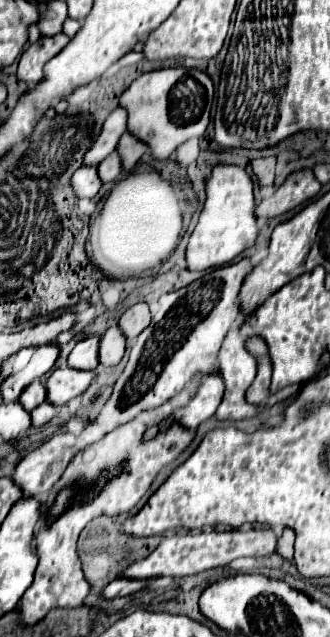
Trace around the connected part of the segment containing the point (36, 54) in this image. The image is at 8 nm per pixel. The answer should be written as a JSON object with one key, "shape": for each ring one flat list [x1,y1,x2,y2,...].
{"shape":[[57,33,51,37,41,37,35,43,31,43,19,59,19,69,17,69,17,77,29,85,37,83,43,77,43,65,55,57,61,47,65,47,67,43,67,35,65,33]]}

